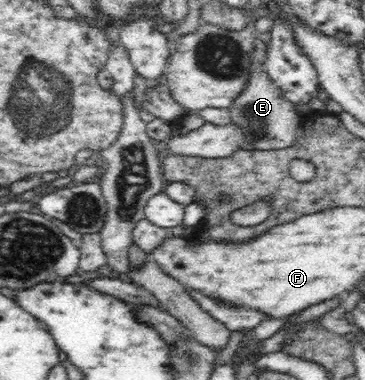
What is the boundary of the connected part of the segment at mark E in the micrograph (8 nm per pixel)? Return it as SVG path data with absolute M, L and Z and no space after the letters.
M255 48L250 81L247 87L227 108L229 123L239 129L248 147L252 149L282 149L294 144L295 131L301 122L294 103L283 97L281 88L270 78L263 65L262 54Z

